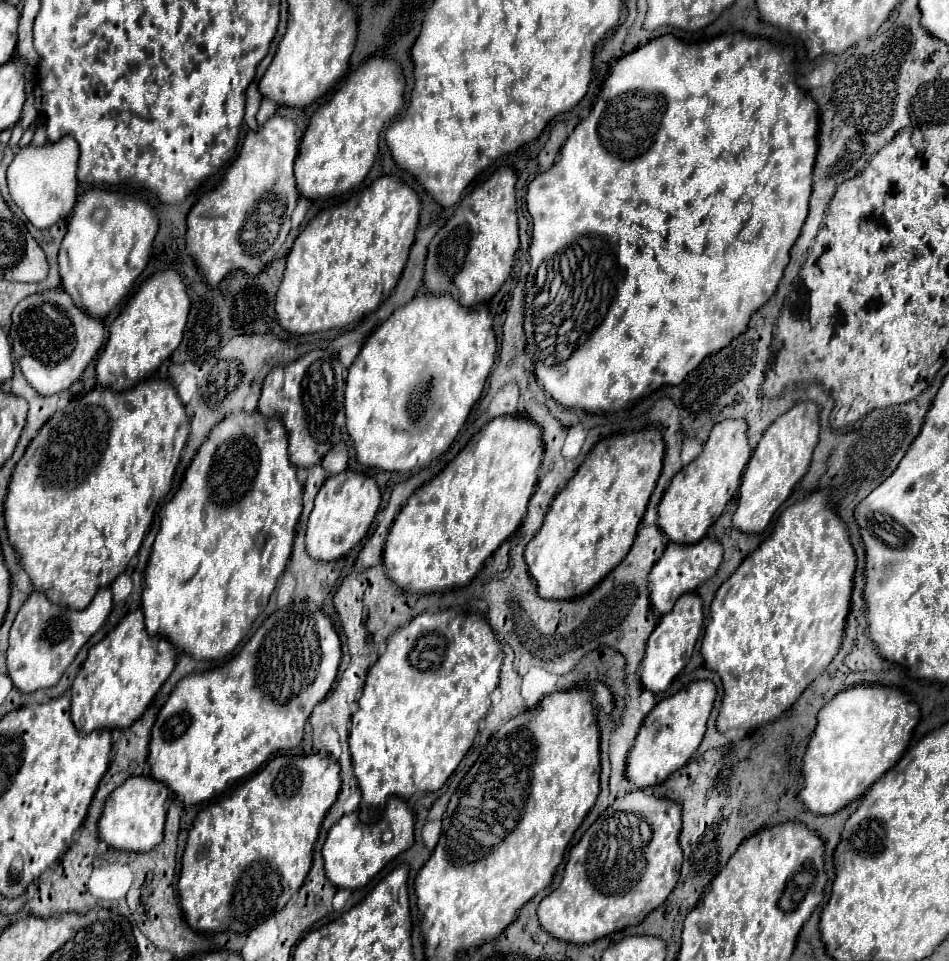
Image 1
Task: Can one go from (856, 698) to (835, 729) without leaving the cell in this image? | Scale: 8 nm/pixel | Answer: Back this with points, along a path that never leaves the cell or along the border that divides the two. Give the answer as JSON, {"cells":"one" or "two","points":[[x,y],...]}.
{"cells":"one","points":[[859,722]]}

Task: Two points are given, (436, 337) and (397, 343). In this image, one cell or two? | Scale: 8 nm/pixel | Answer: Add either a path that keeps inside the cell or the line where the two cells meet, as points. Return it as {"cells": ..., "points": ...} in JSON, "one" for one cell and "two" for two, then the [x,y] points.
{"cells":"one","points":[[417,341]]}

